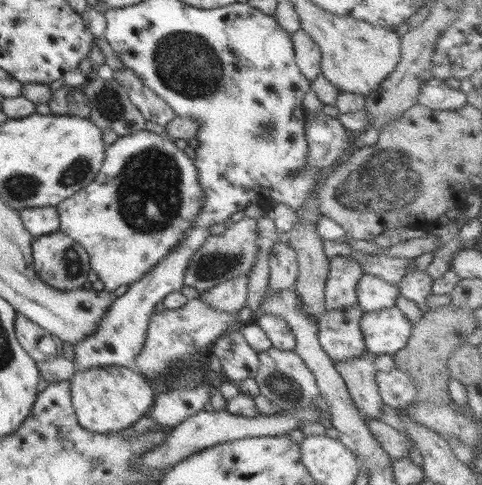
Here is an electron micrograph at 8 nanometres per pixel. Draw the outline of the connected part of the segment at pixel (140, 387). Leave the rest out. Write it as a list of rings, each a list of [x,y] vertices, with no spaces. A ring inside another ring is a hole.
[[[123,366],[88,367],[81,371],[75,369],[69,382],[78,422],[91,433],[118,433],[147,416],[154,404],[154,390],[147,378],[137,370]]]

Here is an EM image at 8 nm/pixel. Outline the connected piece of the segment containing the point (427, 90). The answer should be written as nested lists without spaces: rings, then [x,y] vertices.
[[[432,78],[426,81],[418,95],[418,104],[428,110],[459,110],[465,106],[466,95],[461,90],[449,88],[447,81]]]

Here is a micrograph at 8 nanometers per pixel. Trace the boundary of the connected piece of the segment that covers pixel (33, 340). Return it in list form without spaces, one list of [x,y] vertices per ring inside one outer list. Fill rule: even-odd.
[[[17,313],[15,320],[15,335],[24,351],[38,364],[44,360],[62,356],[63,340],[28,320],[22,313]],[[48,336],[48,344],[41,345],[39,339]]]

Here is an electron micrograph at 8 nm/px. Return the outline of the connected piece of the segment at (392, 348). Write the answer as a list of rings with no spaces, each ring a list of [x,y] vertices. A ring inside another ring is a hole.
[[[396,306],[376,312],[365,312],[360,319],[367,353],[396,354],[408,344],[413,325]]]

